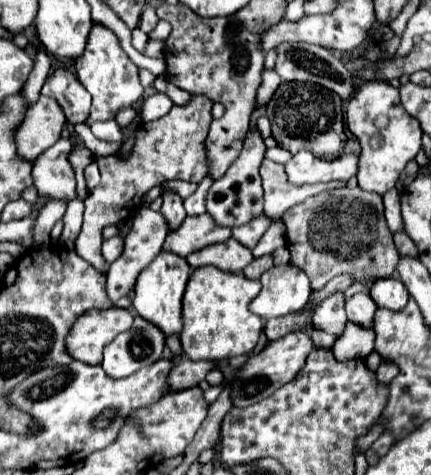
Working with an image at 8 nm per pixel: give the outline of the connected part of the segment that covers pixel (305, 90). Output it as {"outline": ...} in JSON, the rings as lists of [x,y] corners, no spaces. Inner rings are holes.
{"outline":[[[282,82],[266,106],[266,116],[272,122],[272,136],[290,154],[310,150],[320,158],[338,158],[346,142],[344,134],[344,104],[338,94],[304,82]]]}

